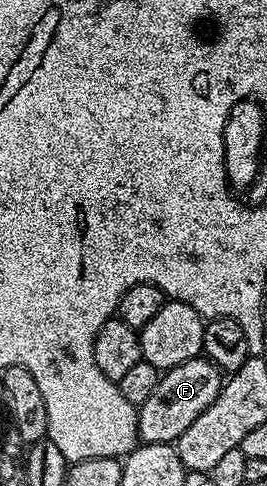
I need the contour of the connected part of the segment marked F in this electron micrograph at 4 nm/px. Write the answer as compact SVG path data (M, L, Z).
M204 356L192 358L187 360L187 364L179 364L175 368L164 371L159 381L155 384L155 392L151 392L151 396L147 396L147 400L137 410L138 439L142 443L176 443L177 438L183 436L183 432L187 432L187 428L191 428L191 424L195 424L195 420L199 420L199 416L213 403L215 396L219 396L222 385L222 371L218 370L216 364L210 362Z

